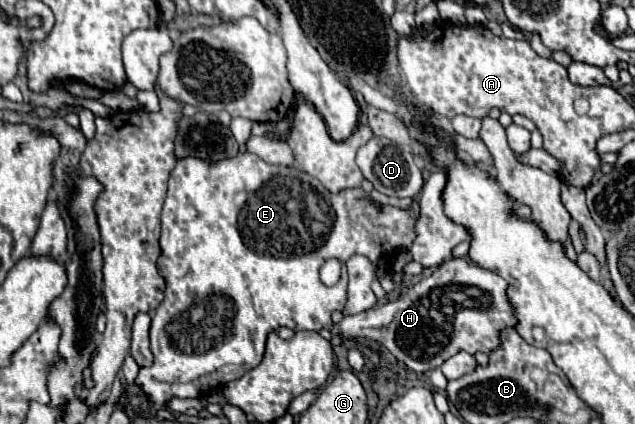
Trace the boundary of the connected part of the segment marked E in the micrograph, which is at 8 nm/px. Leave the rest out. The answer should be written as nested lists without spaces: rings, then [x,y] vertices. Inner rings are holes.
[[[252,152],[238,154],[236,158],[230,158],[230,160],[224,158],[224,160],[214,162],[214,164],[204,162],[200,158],[178,160],[176,166],[174,166],[174,170],[170,172],[168,196],[166,196],[164,208],[162,208],[162,236],[160,236],[160,250],[162,250],[162,254],[158,258],[158,268],[160,268],[162,278],[166,280],[166,290],[164,290],[164,300],[158,306],[156,314],[152,316],[152,326],[150,326],[150,344],[152,344],[152,350],[154,350],[154,366],[142,368],[140,374],[138,374],[138,378],[136,378],[136,384],[138,384],[141,390],[150,394],[152,402],[156,404],[156,408],[164,408],[170,398],[206,396],[210,390],[220,388],[226,382],[240,378],[244,372],[248,372],[248,370],[252,370],[254,366],[260,364],[268,332],[278,330],[280,326],[292,328],[294,332],[298,332],[298,330],[322,330],[322,328],[330,328],[332,326],[332,318],[330,318],[332,312],[334,310],[342,310],[347,301],[347,268],[342,268],[340,282],[336,286],[328,288],[328,286],[324,286],[320,282],[320,276],[318,276],[320,266],[328,258],[342,258],[342,264],[346,264],[346,260],[350,256],[354,256],[354,254],[366,254],[366,256],[370,256],[372,262],[378,264],[378,274],[384,274],[384,268],[380,266],[380,258],[392,254],[396,248],[408,248],[412,244],[412,240],[414,240],[414,222],[416,222],[416,214],[412,210],[398,210],[398,208],[392,208],[392,206],[380,206],[370,196],[366,196],[362,190],[342,190],[338,194],[330,194],[316,178],[312,178],[312,176],[308,176],[308,174],[296,170],[296,168],[270,166],[260,156],[256,156]]]

